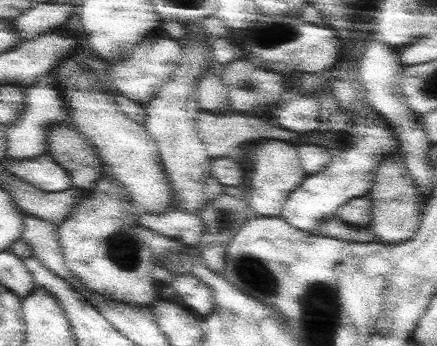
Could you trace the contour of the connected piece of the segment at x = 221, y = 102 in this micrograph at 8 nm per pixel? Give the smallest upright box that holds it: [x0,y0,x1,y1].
[198,72,232,115]

